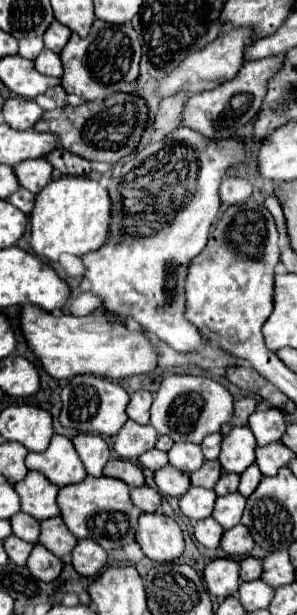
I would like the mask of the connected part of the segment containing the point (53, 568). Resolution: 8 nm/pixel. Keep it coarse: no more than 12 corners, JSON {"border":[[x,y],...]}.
{"border":[[35,545],[27,569],[39,581],[51,583],[63,563],[43,545]]}

